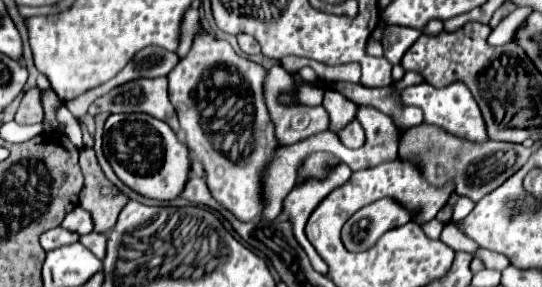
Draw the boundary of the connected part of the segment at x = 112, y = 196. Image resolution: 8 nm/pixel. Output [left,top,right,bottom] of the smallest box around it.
[80,148,128,234]

